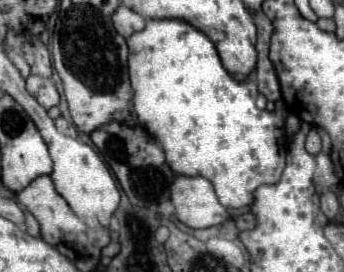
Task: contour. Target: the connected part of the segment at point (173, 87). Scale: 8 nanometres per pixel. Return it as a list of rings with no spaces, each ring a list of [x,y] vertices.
[[[150,19],[142,31],[128,37],[128,47],[128,73],[134,91],[136,119],[166,151],[166,163],[176,175],[202,175],[210,179],[218,201],[228,209],[248,207],[256,187],[280,181],[286,165],[282,105],[278,103],[274,113],[260,111],[256,107],[256,83],[252,79],[238,81],[232,73],[228,73],[214,43],[202,31],[180,19]]]

